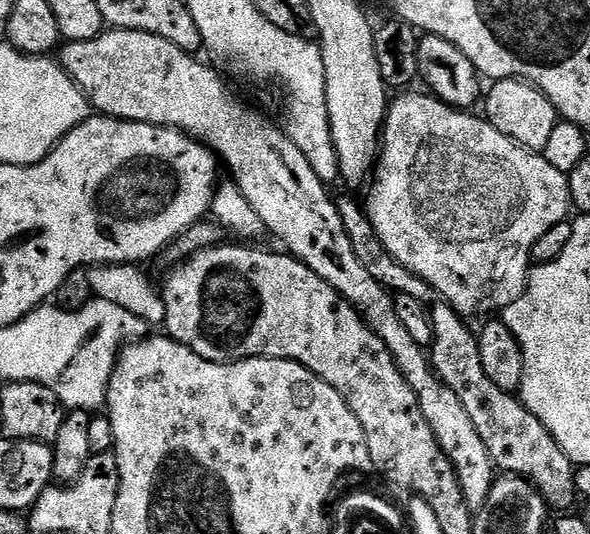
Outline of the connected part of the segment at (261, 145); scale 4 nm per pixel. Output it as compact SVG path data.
M109 27L99 36L86 42L68 42L59 49L58 63L66 70L66 74L80 87L89 105L101 116L112 116L116 120L133 120L139 124L152 124L155 128L177 128L186 132L194 140L212 149L221 161L228 163L231 179L246 194L246 202L254 206L258 218L262 218L265 229L273 232L287 251L296 259L301 260L306 267L314 270L322 282L326 282L344 299L352 303L356 311L363 316L364 321L382 338L382 342L396 359L398 370L406 382L410 382L410 390L418 398L418 406L422 406L422 418L430 422L430 430L434 430L434 438L438 438L438 446L450 458L454 470L458 474L458 486L462 486L462 498L466 498L466 506L475 514L490 498L492 484L498 479L497 469L493 465L490 451L482 442L477 427L470 420L466 407L462 406L458 394L450 390L436 376L432 369L429 353L410 338L406 326L396 317L396 301L393 293L382 287L358 262L354 254L354 246L350 246L350 238L346 238L346 226L342 226L342 214L338 214L336 202L329 185L324 184L314 174L310 162L302 155L302 150L294 146L287 131L283 127L275 128L260 112L255 112L248 104L243 104L234 93L228 89L228 84L211 68L211 63L203 64L196 60L193 53L174 46L174 42L166 42L166 38L158 38L158 34L150 34L133 28Z

